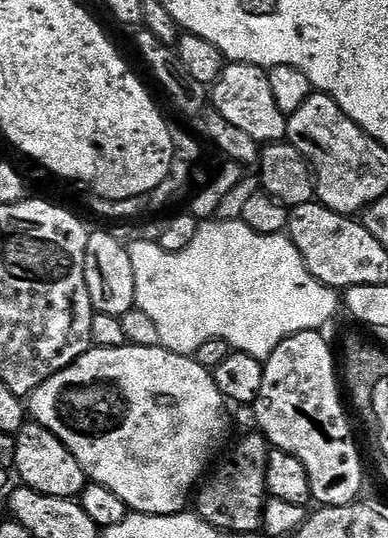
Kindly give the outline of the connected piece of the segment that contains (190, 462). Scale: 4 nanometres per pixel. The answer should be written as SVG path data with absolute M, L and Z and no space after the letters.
M128 343L114 349L96 347L90 349L73 365L68 365L63 371L51 375L47 379L47 383L43 383L27 398L28 416L36 424L47 427L47 431L51 431L65 444L71 451L71 455L75 455L75 459L83 467L86 478L94 485L102 485L115 491L115 495L119 495L119 499L123 499L123 503L130 511L144 513L146 517L175 517L186 512L185 504L188 501L190 504L195 493L195 486L206 476L207 470L210 468L209 460L212 459L213 452L220 447L221 440L224 439L225 432L229 429L229 421L225 418L225 408L227 408L225 396L219 391L212 372L204 369L192 356L184 357L171 352L170 349L139 347Z

